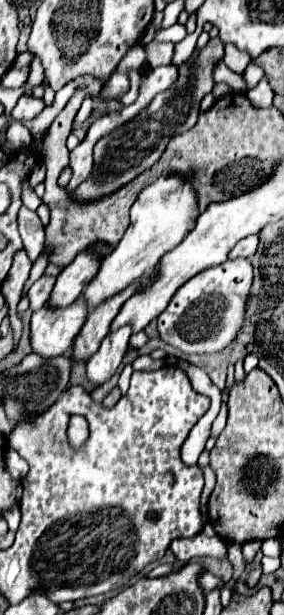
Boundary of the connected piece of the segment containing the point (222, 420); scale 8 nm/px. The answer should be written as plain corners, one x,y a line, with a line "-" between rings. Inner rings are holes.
224,391
224,395
222,395
222,399
224,399
224,403
222,403
222,409
220,409
211,428
211,436
215,438
217,438
220,435
220,433
226,426
228,417
228,407
226,407
226,399
228,399
228,393
226,393
226,391

